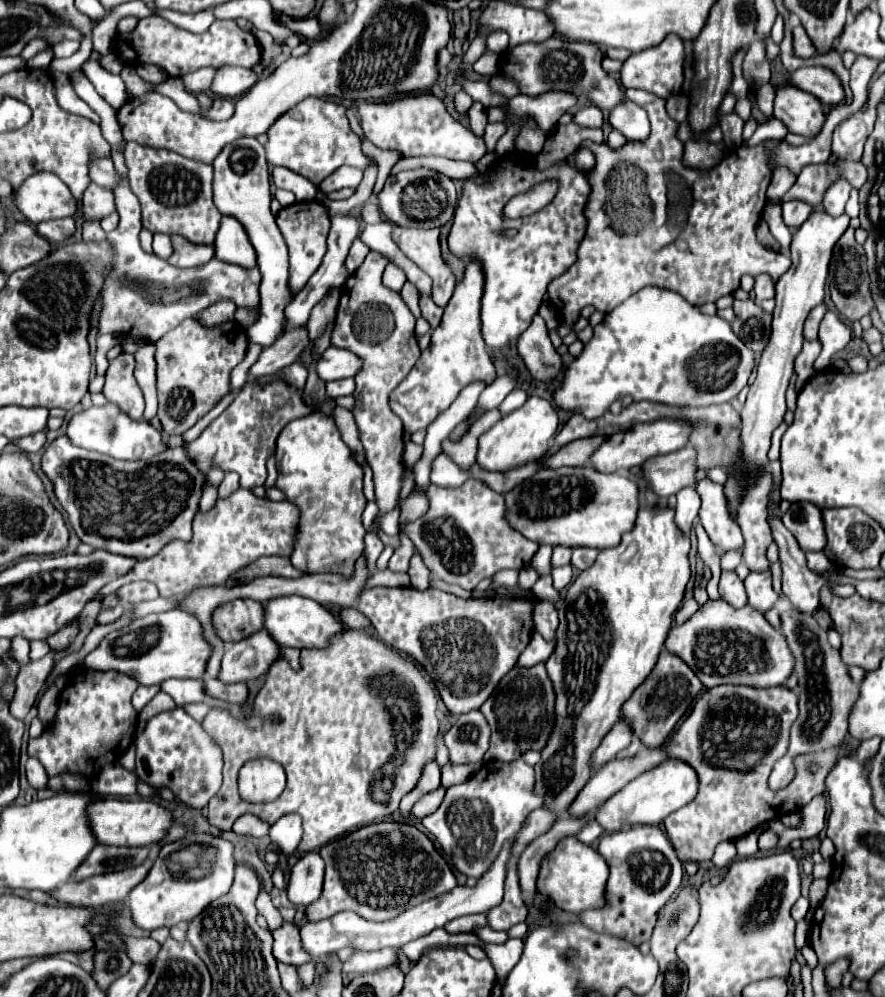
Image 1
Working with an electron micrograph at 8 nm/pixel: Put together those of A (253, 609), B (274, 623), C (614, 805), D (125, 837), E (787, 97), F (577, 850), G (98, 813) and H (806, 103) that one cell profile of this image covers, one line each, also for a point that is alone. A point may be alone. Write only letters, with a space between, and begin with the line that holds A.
A
B
C
D G
E H
F

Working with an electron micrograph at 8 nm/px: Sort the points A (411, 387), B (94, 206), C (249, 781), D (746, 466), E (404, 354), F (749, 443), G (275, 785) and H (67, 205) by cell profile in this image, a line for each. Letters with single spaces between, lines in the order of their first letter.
A
B
C G
D F
E
H

